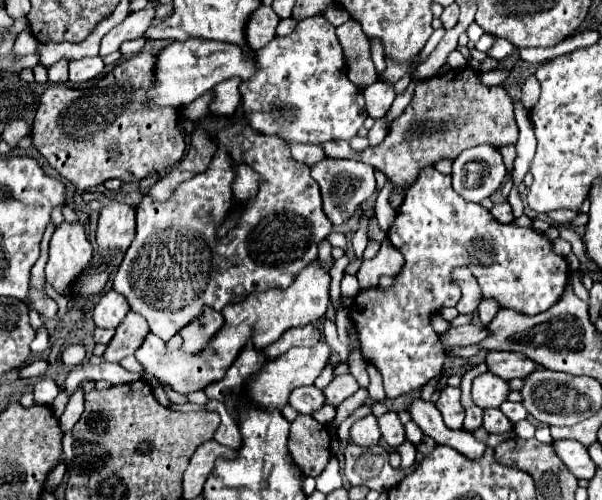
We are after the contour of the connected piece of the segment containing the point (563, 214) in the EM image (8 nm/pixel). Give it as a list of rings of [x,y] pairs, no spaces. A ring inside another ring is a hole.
[[[563,209],[551,211],[551,213],[547,213],[547,215],[549,215],[549,219],[555,221],[557,225],[565,225],[571,222],[577,216],[577,213],[569,209]]]

